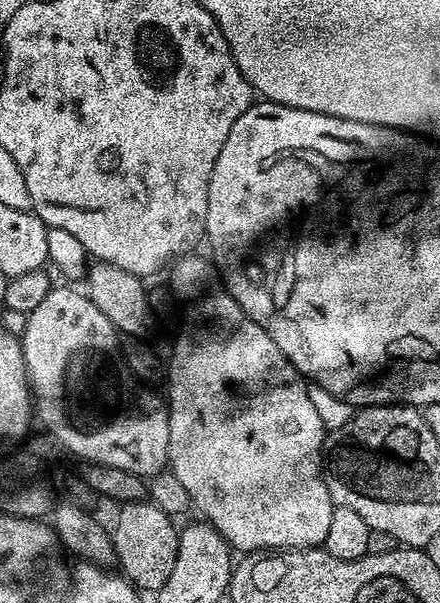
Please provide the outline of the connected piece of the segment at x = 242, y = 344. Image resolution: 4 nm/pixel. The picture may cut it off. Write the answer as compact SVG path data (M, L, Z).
M185 255L176 258L170 266L172 272L172 285L170 289L181 302L192 301L188 305L188 322L172 349L172 362L167 362L166 377L168 373L168 393L166 392L166 404L168 406L168 426L170 427L170 443L168 444L168 469L186 487L192 500L192 509L200 512L205 522L213 525L221 533L225 541L233 550L244 549L245 554L269 549L315 549L323 546L326 535L330 531L330 515L333 511L332 496L324 482L322 472L322 454L324 451L324 439L326 430L322 419L318 415L314 403L310 403L308 394L309 382L299 373L278 351L278 343L238 307L238 303L228 296L221 278L214 272L214 265L207 256Z

